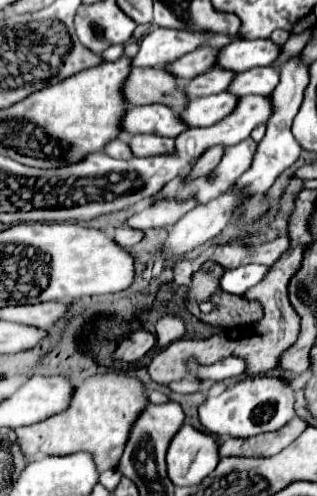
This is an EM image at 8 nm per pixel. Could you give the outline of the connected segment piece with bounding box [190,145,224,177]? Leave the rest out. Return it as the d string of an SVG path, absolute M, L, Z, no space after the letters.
M212 145L210 149L206 149L198 161L194 163L192 171L190 171L190 177L200 177L200 175L206 175L214 169L214 165L218 165L218 161L222 159L224 155L224 147L222 145Z

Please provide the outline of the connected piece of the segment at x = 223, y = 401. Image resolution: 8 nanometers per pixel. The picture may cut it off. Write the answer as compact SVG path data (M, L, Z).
M246 377L218 397L208 397L200 409L200 423L212 435L230 435L230 437L252 437L258 433L278 431L284 427L294 413L294 389L282 377Z

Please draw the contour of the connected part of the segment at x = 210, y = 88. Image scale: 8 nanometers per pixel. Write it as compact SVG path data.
M210 69L198 77L194 77L190 83L186 83L186 93L190 99L196 97L204 97L204 95L216 95L222 93L230 87L230 83L234 81L236 73L234 71L226 71L226 69Z

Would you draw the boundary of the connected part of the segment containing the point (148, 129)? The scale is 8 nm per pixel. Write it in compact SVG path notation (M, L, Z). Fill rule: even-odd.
M148 105L148 107L130 107L126 113L124 131L130 135L152 133L160 137L178 137L190 129L190 125L166 105Z

